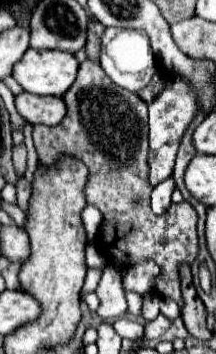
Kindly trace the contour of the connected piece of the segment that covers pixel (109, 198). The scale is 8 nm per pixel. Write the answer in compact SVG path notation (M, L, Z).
M90 59L80 65L78 79L74 87L66 91L64 103L68 107L66 117L56 127L36 125L32 131L34 147L38 153L40 167L54 167L62 155L70 155L80 159L88 167L88 181L84 187L86 203L94 205L102 213L102 225L98 233L96 247L106 257L106 263L118 263L122 267L134 267L140 261L154 261L162 267L162 275L154 279L156 295L174 299L182 307L182 293L180 293L180 265L192 265L198 257L198 235L196 235L196 211L188 201L172 203L166 213L156 215L150 209L150 193L152 185L148 179L148 105L132 91L126 91L110 81L110 77L102 71L102 67Z

